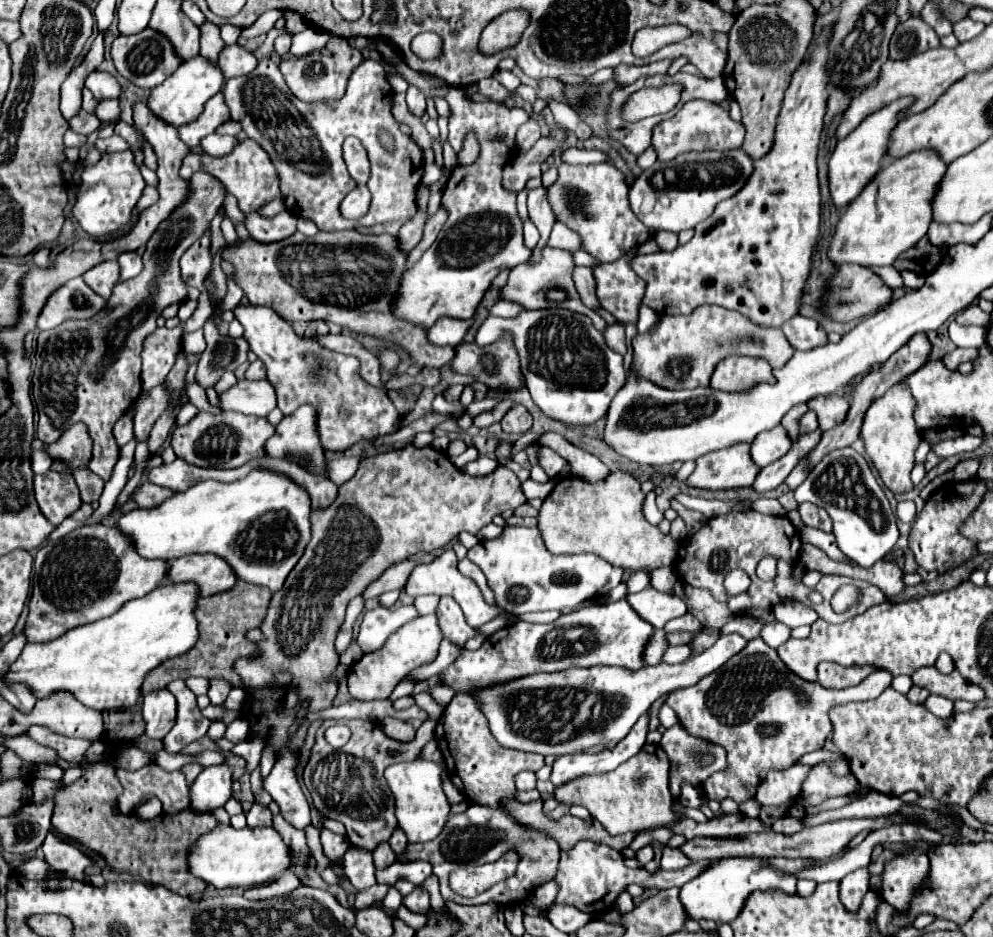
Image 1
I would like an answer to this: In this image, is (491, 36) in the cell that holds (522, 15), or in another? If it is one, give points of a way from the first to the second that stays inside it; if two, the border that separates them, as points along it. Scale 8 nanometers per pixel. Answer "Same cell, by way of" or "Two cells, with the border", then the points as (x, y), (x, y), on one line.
Same cell, by way of (492, 30)

